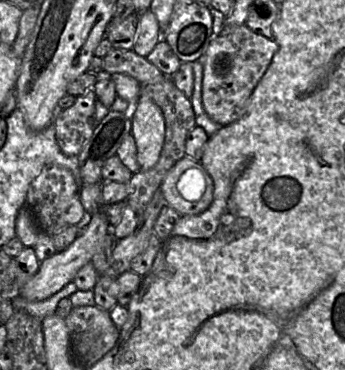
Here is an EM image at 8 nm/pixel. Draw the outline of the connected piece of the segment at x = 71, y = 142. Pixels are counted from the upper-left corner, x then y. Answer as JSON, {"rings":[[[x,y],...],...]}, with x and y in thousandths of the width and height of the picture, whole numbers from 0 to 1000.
{"rings":[[[270,241],[220,259],[209,286],[157,319],[171,400],[197,422],[226,422],[264,370],[281,330],[272,319],[278,254]]]}

